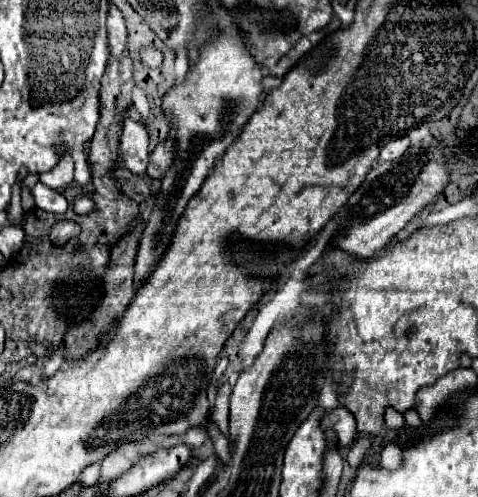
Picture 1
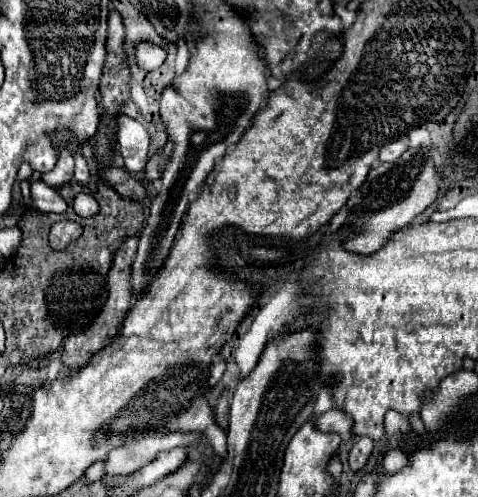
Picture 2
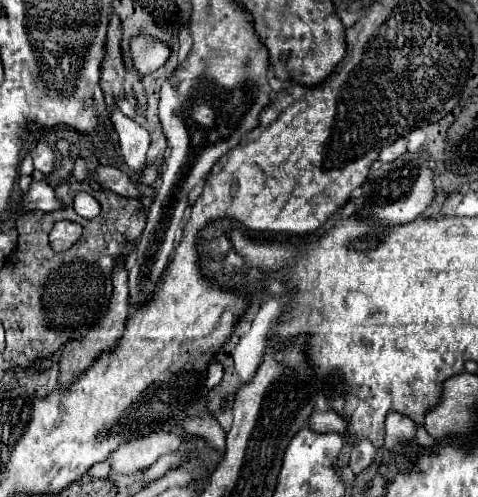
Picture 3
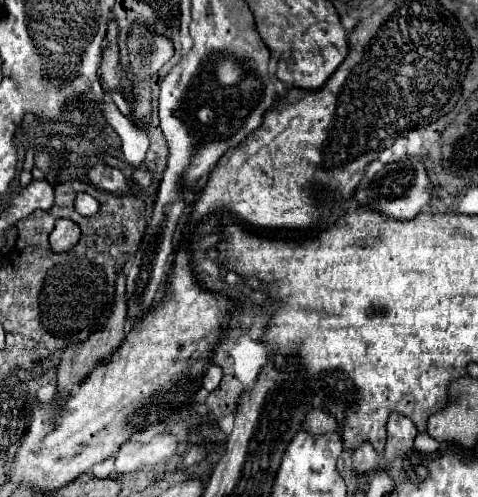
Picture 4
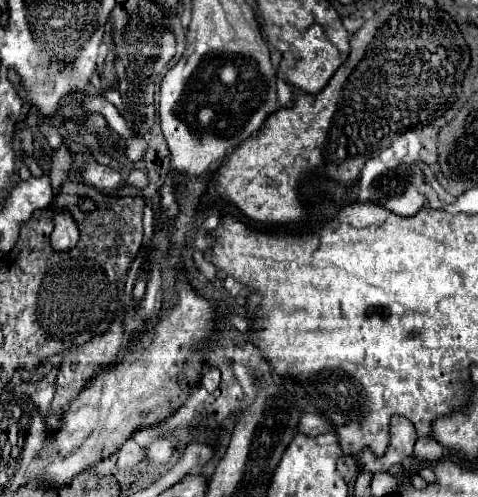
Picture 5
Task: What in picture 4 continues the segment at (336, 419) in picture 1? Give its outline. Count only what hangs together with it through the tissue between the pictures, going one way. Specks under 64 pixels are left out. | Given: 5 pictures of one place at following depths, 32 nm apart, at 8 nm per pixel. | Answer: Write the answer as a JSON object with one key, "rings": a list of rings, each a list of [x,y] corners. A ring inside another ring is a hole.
{"rings":[[[312,410],[310,416],[306,416],[304,422],[304,430],[308,430],[310,434],[328,434],[328,432],[340,432],[340,422],[322,410]]]}

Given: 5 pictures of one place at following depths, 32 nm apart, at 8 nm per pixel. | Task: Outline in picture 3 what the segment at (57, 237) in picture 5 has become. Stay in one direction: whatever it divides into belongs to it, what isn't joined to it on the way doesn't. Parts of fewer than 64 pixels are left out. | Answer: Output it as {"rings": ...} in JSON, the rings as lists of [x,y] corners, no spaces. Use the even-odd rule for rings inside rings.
{"rings":[[[62,220],[62,222],[56,222],[50,232],[50,246],[54,252],[62,252],[62,250],[70,248],[70,244],[74,244],[80,236],[82,236],[80,224]]]}

